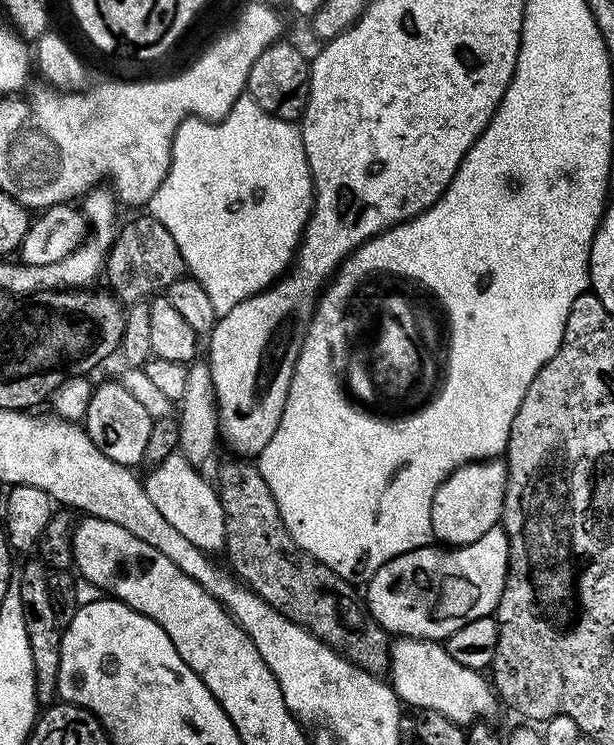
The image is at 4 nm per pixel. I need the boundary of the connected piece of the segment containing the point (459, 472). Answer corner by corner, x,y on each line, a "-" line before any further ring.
503,459
477,460
456,468
434,494
430,510
432,539
444,546
478,542
486,530
497,527
504,514
508,466

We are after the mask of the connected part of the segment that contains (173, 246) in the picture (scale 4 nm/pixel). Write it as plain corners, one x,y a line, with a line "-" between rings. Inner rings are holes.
150,214
136,216
129,224
119,225
108,258
104,262
103,275
108,276
107,287
121,305
136,304
139,300
159,297
171,284
179,282
186,276
182,267
182,250
178,250
178,242
170,235
170,230
162,226

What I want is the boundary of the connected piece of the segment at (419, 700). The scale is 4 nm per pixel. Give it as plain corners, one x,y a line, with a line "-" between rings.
397,639
390,648
390,683
405,705
413,704
416,710
438,710
461,726
471,725
477,718
492,718
488,716
495,714
498,705
491,683
481,673
454,662
447,647
434,640

